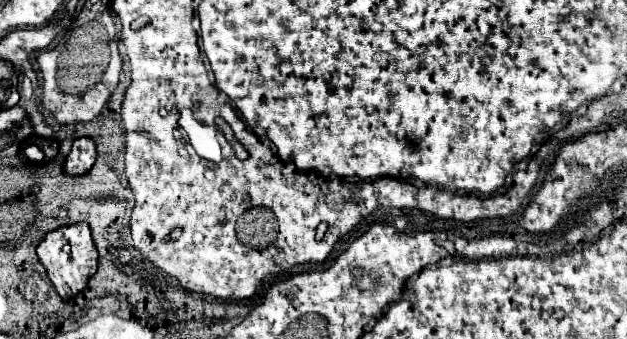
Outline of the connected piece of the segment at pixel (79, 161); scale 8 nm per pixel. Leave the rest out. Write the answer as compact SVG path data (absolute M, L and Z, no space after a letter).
M80 137L74 145L72 151L66 159L66 173L70 175L82 175L90 171L90 167L96 161L96 143L90 137Z

